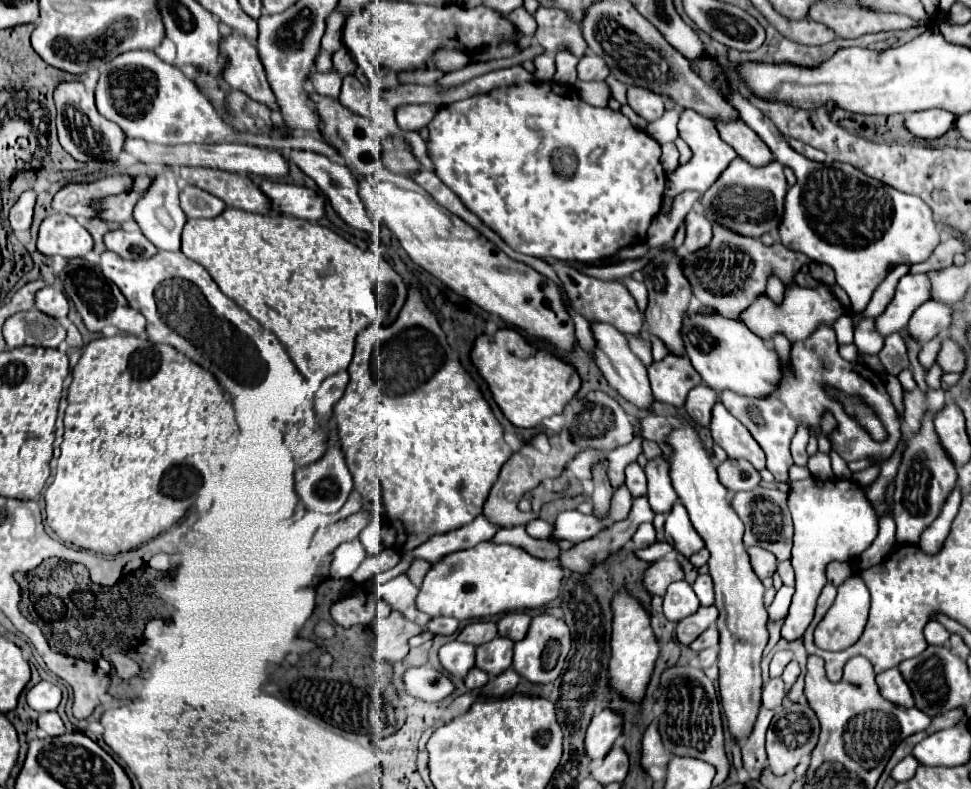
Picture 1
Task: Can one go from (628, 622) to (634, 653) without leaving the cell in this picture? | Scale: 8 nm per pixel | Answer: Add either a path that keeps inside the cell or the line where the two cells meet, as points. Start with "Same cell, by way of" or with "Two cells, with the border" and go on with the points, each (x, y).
Same cell, by way of (622, 634)

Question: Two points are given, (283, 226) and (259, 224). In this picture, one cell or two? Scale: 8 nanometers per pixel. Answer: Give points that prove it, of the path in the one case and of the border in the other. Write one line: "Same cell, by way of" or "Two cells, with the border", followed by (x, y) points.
Same cell, by way of (273, 232)

